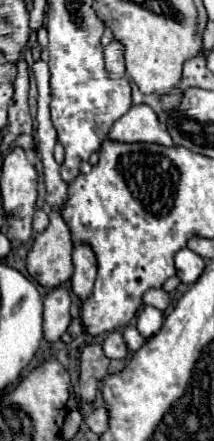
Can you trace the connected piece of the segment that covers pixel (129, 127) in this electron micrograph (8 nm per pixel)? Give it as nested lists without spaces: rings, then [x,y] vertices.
[[[132,105],[128,113],[124,113],[110,127],[108,137],[120,143],[158,143],[164,147],[172,147],[172,137],[164,131],[164,125],[158,121],[156,113],[148,105]]]

